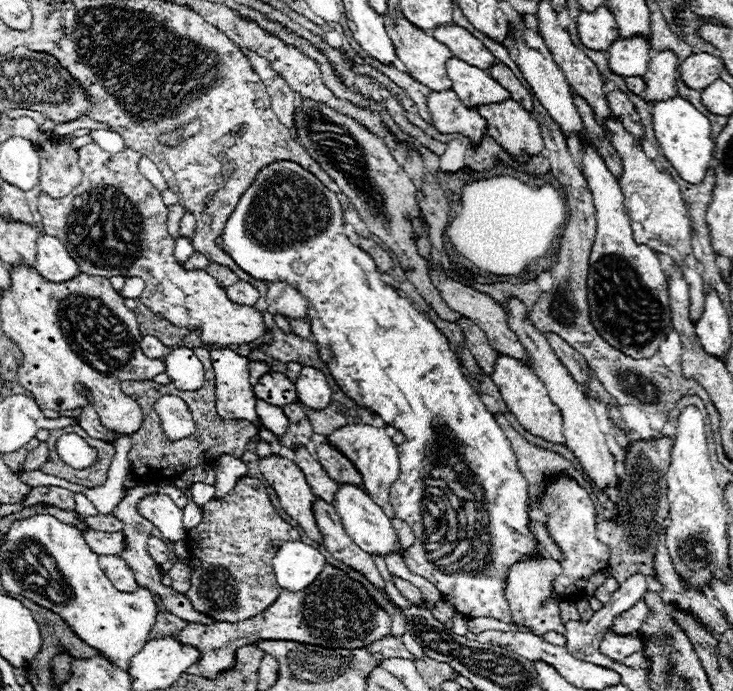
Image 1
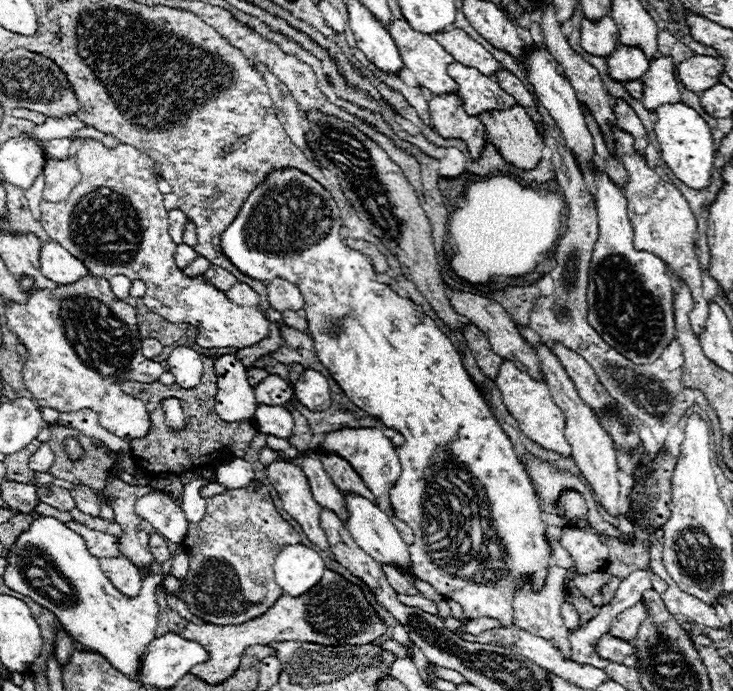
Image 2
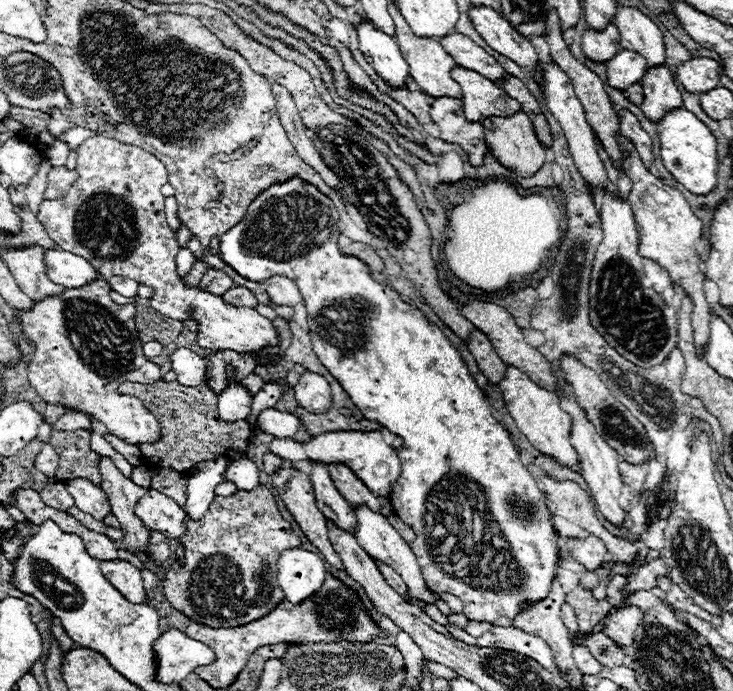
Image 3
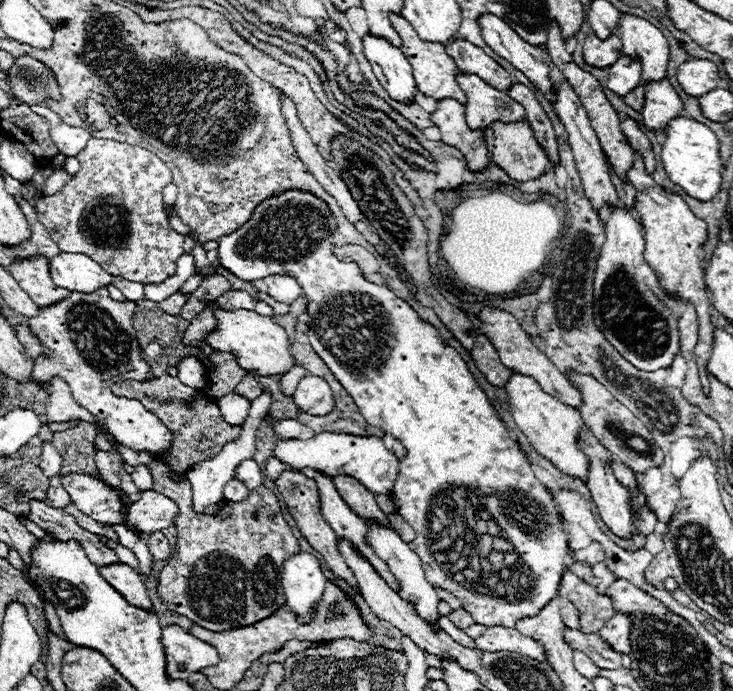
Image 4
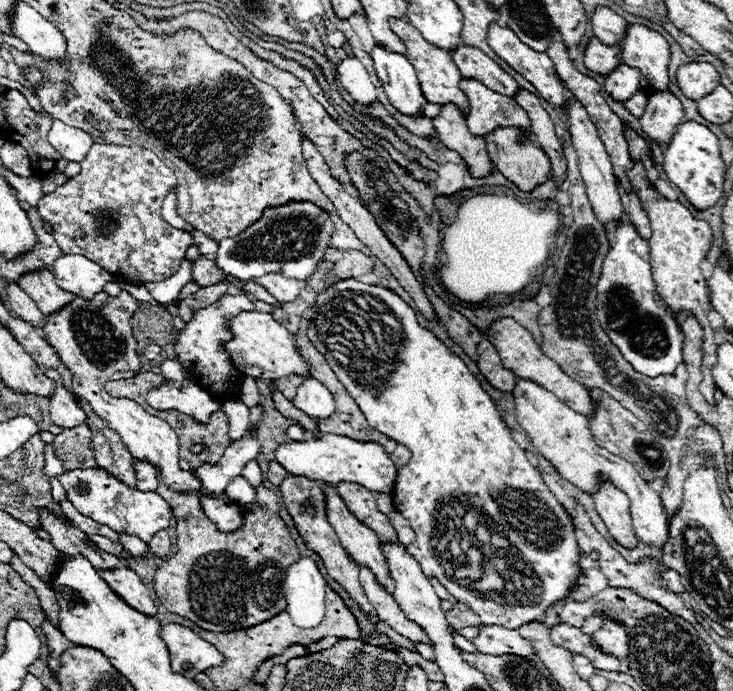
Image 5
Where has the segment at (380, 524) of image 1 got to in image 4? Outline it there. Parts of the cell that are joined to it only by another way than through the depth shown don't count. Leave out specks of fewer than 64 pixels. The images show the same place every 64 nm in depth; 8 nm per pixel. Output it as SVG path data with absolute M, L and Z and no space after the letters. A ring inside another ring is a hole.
M366 520L366 526L368 526L366 542L372 546L374 554L378 558L382 558L390 566L390 570L394 572L394 576L398 576L398 582L402 584L402 588L400 588L398 594L404 600L410 600L410 604L414 604L414 608L418 608L418 614L422 618L430 620L430 624L436 624L436 616L438 616L438 596L436 596L436 590L426 582L424 570L422 570L422 564L420 564L418 556L410 550L410 546L392 528L384 528L378 522L370 522L370 520Z

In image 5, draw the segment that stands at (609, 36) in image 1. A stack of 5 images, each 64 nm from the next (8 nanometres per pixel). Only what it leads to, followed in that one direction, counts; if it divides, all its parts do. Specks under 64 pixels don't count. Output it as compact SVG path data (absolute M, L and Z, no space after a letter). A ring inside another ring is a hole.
M592 36L586 50L584 50L584 64L586 64L586 68L590 68L594 72L610 74L610 68L614 68L614 64L622 62L620 56L622 56L620 44L606 46L598 38Z

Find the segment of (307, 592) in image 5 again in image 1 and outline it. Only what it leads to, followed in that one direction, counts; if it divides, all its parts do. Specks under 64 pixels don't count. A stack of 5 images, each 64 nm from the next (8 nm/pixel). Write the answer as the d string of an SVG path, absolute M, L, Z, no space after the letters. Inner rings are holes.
M294 540L280 546L272 560L272 570L282 588L298 592L318 578L324 564L326 560L320 550L302 540Z

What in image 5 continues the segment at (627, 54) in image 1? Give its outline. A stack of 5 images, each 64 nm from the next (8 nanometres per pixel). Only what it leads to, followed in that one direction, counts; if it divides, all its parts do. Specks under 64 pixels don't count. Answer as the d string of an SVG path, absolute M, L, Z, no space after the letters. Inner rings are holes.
M618 64L606 78L604 90L618 102L626 102L634 92L640 90L640 72L638 68Z

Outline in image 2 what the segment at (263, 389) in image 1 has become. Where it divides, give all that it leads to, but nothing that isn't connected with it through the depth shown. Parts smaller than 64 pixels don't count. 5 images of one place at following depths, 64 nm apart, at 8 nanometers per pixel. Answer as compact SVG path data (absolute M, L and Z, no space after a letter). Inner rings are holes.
M268 374L258 384L258 388L254 388L254 392L256 392L256 404L266 406L282 406L294 398L294 388L276 374Z

